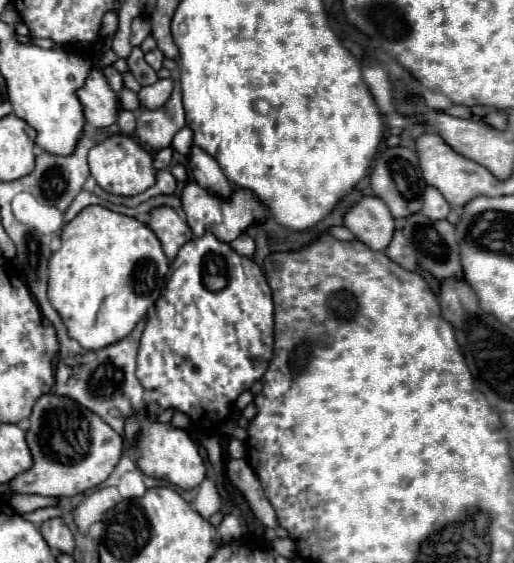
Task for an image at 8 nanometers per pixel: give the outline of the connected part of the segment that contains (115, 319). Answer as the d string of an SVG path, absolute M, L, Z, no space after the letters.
M101 205L81 209L73 221L63 227L61 249L49 259L49 289L47 297L61 315L69 337L85 349L103 349L113 341L127 337L147 309L157 301L165 287L169 259L165 257L155 233L135 217L109 211Z

